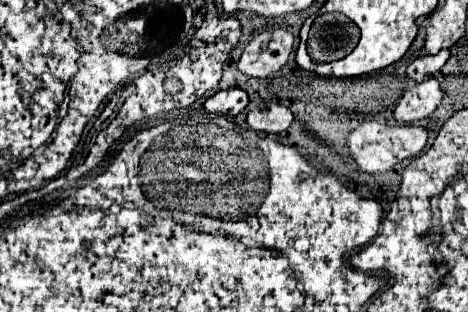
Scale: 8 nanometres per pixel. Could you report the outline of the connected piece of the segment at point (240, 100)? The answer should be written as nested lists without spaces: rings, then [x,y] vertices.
[[[224,89],[214,93],[204,101],[204,111],[208,113],[224,113],[224,115],[238,115],[248,105],[248,95],[242,89]]]

